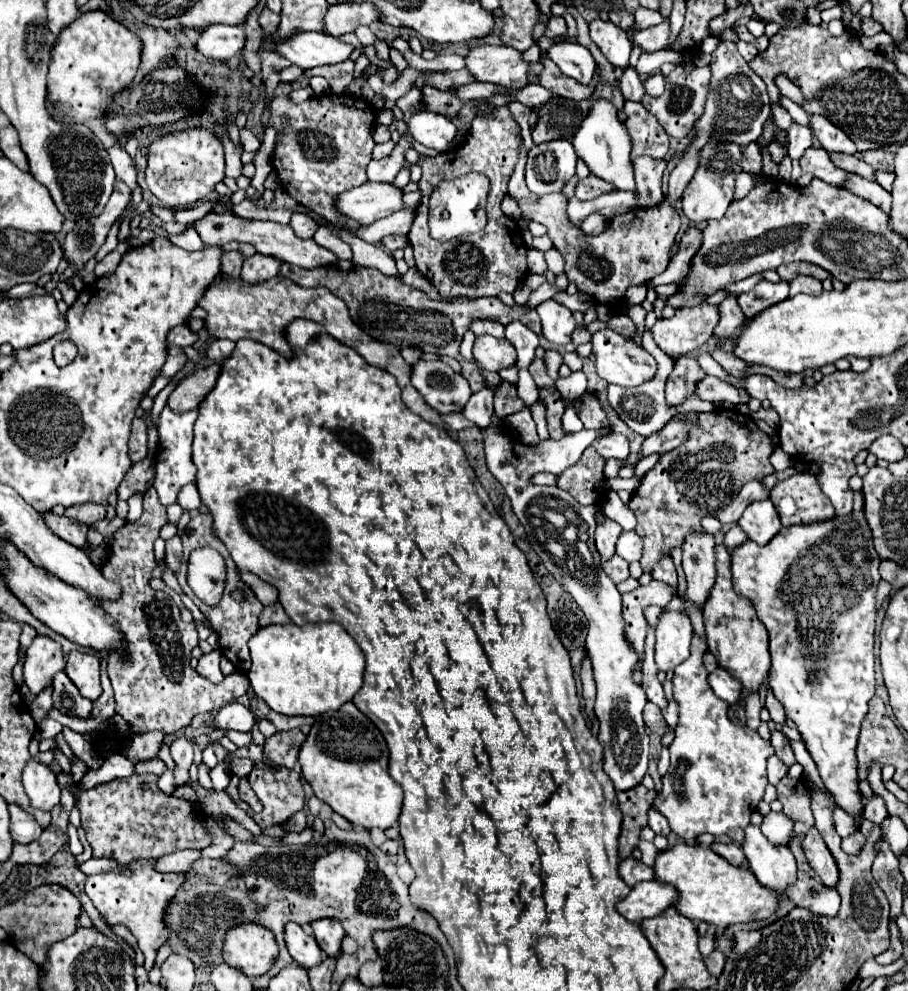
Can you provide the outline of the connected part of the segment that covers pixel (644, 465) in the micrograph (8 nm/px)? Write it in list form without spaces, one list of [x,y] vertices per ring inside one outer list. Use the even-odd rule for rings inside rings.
[[[653,454],[648,457],[643,458],[635,467],[634,467],[634,476],[642,477],[649,469],[651,469],[655,463],[659,460],[659,454]]]

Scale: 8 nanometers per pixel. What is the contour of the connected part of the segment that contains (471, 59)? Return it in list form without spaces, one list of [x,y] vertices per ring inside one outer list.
[[[477,45],[465,57],[465,69],[479,83],[495,83],[511,89],[527,85],[527,73],[541,73],[541,63],[527,65],[519,51],[505,45]]]

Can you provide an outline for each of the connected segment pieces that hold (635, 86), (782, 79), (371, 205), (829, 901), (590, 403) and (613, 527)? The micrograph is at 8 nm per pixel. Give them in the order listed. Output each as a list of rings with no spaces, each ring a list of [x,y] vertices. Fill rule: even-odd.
[[[627,65],[623,69],[623,77],[619,79],[619,83],[621,83],[621,93],[627,101],[639,101],[645,95],[643,83],[641,83],[641,79],[639,79],[633,65]]]
[[[780,75],[775,79],[775,83],[782,95],[788,97],[793,102],[797,102],[799,104],[805,101],[799,87],[797,87],[794,83],[792,83],[785,75]]]
[[[363,183],[351,191],[335,197],[335,209],[357,221],[359,225],[371,225],[377,219],[385,219],[403,207],[403,191],[395,185]]]
[[[799,871],[797,881],[789,885],[787,897],[799,907],[807,907],[813,909],[813,913],[817,915],[829,915],[829,917],[837,915],[841,903],[833,887],[823,887],[817,877],[809,877],[803,871]]]
[[[587,389],[581,397],[573,399],[571,401],[573,405],[577,405],[577,413],[579,413],[579,419],[583,421],[585,429],[603,429],[603,427],[609,427],[609,419],[601,407],[601,401],[599,401],[599,395],[591,389]]]
[[[603,517],[603,521],[597,523],[595,545],[601,555],[601,561],[607,561],[609,557],[615,555],[615,543],[617,543],[617,537],[621,535],[621,531],[623,531],[621,525],[609,517]]]

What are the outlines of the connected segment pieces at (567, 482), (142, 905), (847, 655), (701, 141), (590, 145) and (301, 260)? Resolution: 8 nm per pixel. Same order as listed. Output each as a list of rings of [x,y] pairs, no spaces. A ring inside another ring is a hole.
[[[587,447],[577,461],[577,465],[565,469],[559,479],[557,487],[573,495],[581,505],[591,505],[591,503],[603,503],[605,499],[605,489],[601,487],[603,481],[603,463],[605,459],[593,449]]]
[[[137,859],[127,863],[125,867],[131,871],[129,875],[117,869],[89,875],[85,881],[85,893],[93,901],[95,909],[107,917],[109,925],[123,923],[131,929],[137,939],[137,947],[145,957],[143,967],[151,971],[155,965],[157,949],[169,939],[171,933],[171,929],[165,925],[167,903],[173,901],[177,889],[185,883],[185,873],[161,873],[155,869],[153,859]]]
[[[851,511],[847,515],[835,515],[833,519],[827,521],[817,521],[817,523],[805,523],[805,525],[791,525],[783,527],[767,545],[757,545],[753,541],[743,543],[733,551],[731,559],[731,571],[733,571],[733,587],[735,593],[751,599],[755,603],[759,619],[765,623],[769,631],[769,651],[771,651],[771,669],[769,669],[769,687],[777,701],[783,705],[787,717],[797,725],[801,739],[811,753],[819,775],[837,803],[845,813],[849,813],[853,819],[861,819],[863,815],[863,795],[859,791],[859,777],[857,777],[857,757],[855,757],[855,747],[857,747],[857,737],[859,737],[859,725],[867,713],[867,703],[875,695],[875,657],[873,657],[873,635],[875,635],[875,591],[881,581],[879,575],[879,563],[881,559],[877,557],[877,551],[873,547],[873,537],[871,529],[867,525],[865,513],[863,511]]]
[[[721,41],[719,47],[711,55],[711,81],[709,81],[709,95],[705,101],[703,115],[695,121],[695,137],[693,143],[687,147],[681,163],[671,171],[669,177],[669,195],[665,201],[673,203],[681,199],[683,189],[693,179],[697,167],[699,167],[699,151],[709,143],[737,143],[737,145],[749,145],[757,141],[761,135],[761,129],[769,117],[769,95],[767,87],[753,73],[753,69],[747,65],[747,61],[739,55],[737,47],[731,41]]]
[[[595,99],[589,107],[587,117],[583,119],[583,125],[573,135],[573,149],[581,161],[589,167],[589,171],[603,181],[609,181],[615,189],[623,191],[635,191],[635,179],[633,179],[633,163],[631,163],[631,137],[627,133],[625,123],[617,117],[617,109],[611,101]]]
[[[231,211],[205,215],[203,219],[195,221],[195,231],[207,245],[225,245],[229,241],[251,243],[257,249],[257,253],[277,257],[277,259],[293,263],[297,267],[313,269],[315,265],[335,265],[337,263],[337,257],[331,251],[319,247],[313,239],[299,239],[289,225],[281,225],[281,223],[273,223],[273,221],[249,221],[249,219],[233,215]]]

